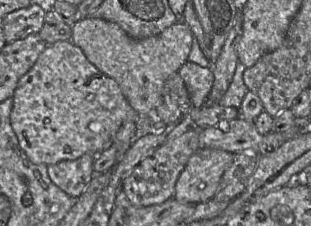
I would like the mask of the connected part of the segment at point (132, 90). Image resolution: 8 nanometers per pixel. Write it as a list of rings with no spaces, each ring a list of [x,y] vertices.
[[[84,18],[72,24],[71,41],[80,47],[88,60],[101,72],[113,78],[119,85],[125,98],[138,116],[146,116],[154,112],[161,97],[166,80],[178,72],[182,65],[188,61],[194,35],[189,26],[183,21],[177,21],[160,34],[134,39],[130,37],[118,24],[101,18]]]

